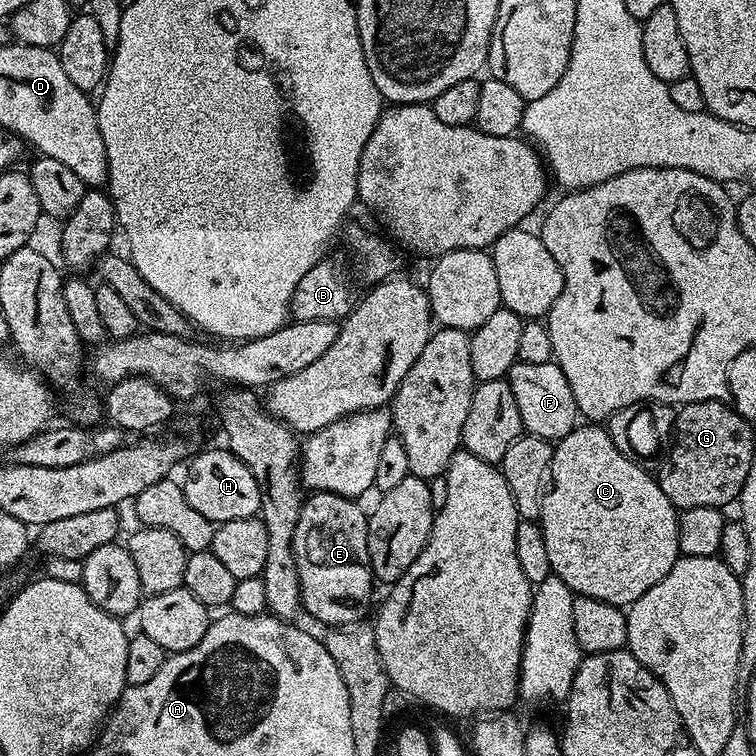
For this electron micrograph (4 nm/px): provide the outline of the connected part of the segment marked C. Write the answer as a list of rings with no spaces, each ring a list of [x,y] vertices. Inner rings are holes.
[[[596,422],[581,423],[570,434],[566,434],[566,438],[558,441],[552,454],[552,484],[544,496],[538,523],[542,530],[542,538],[546,538],[546,551],[550,557],[552,575],[566,582],[566,586],[573,594],[598,598],[611,604],[631,606],[638,598],[642,598],[642,594],[646,594],[646,590],[650,590],[650,586],[654,586],[654,582],[662,582],[662,578],[666,578],[666,574],[674,566],[674,562],[680,559],[681,554],[678,546],[677,508],[672,505],[670,498],[666,498],[666,494],[662,494],[662,486],[656,481],[655,475],[651,471],[648,473],[640,465],[643,463],[637,462],[623,447],[621,448],[612,441],[611,434],[604,429],[604,426]]]

